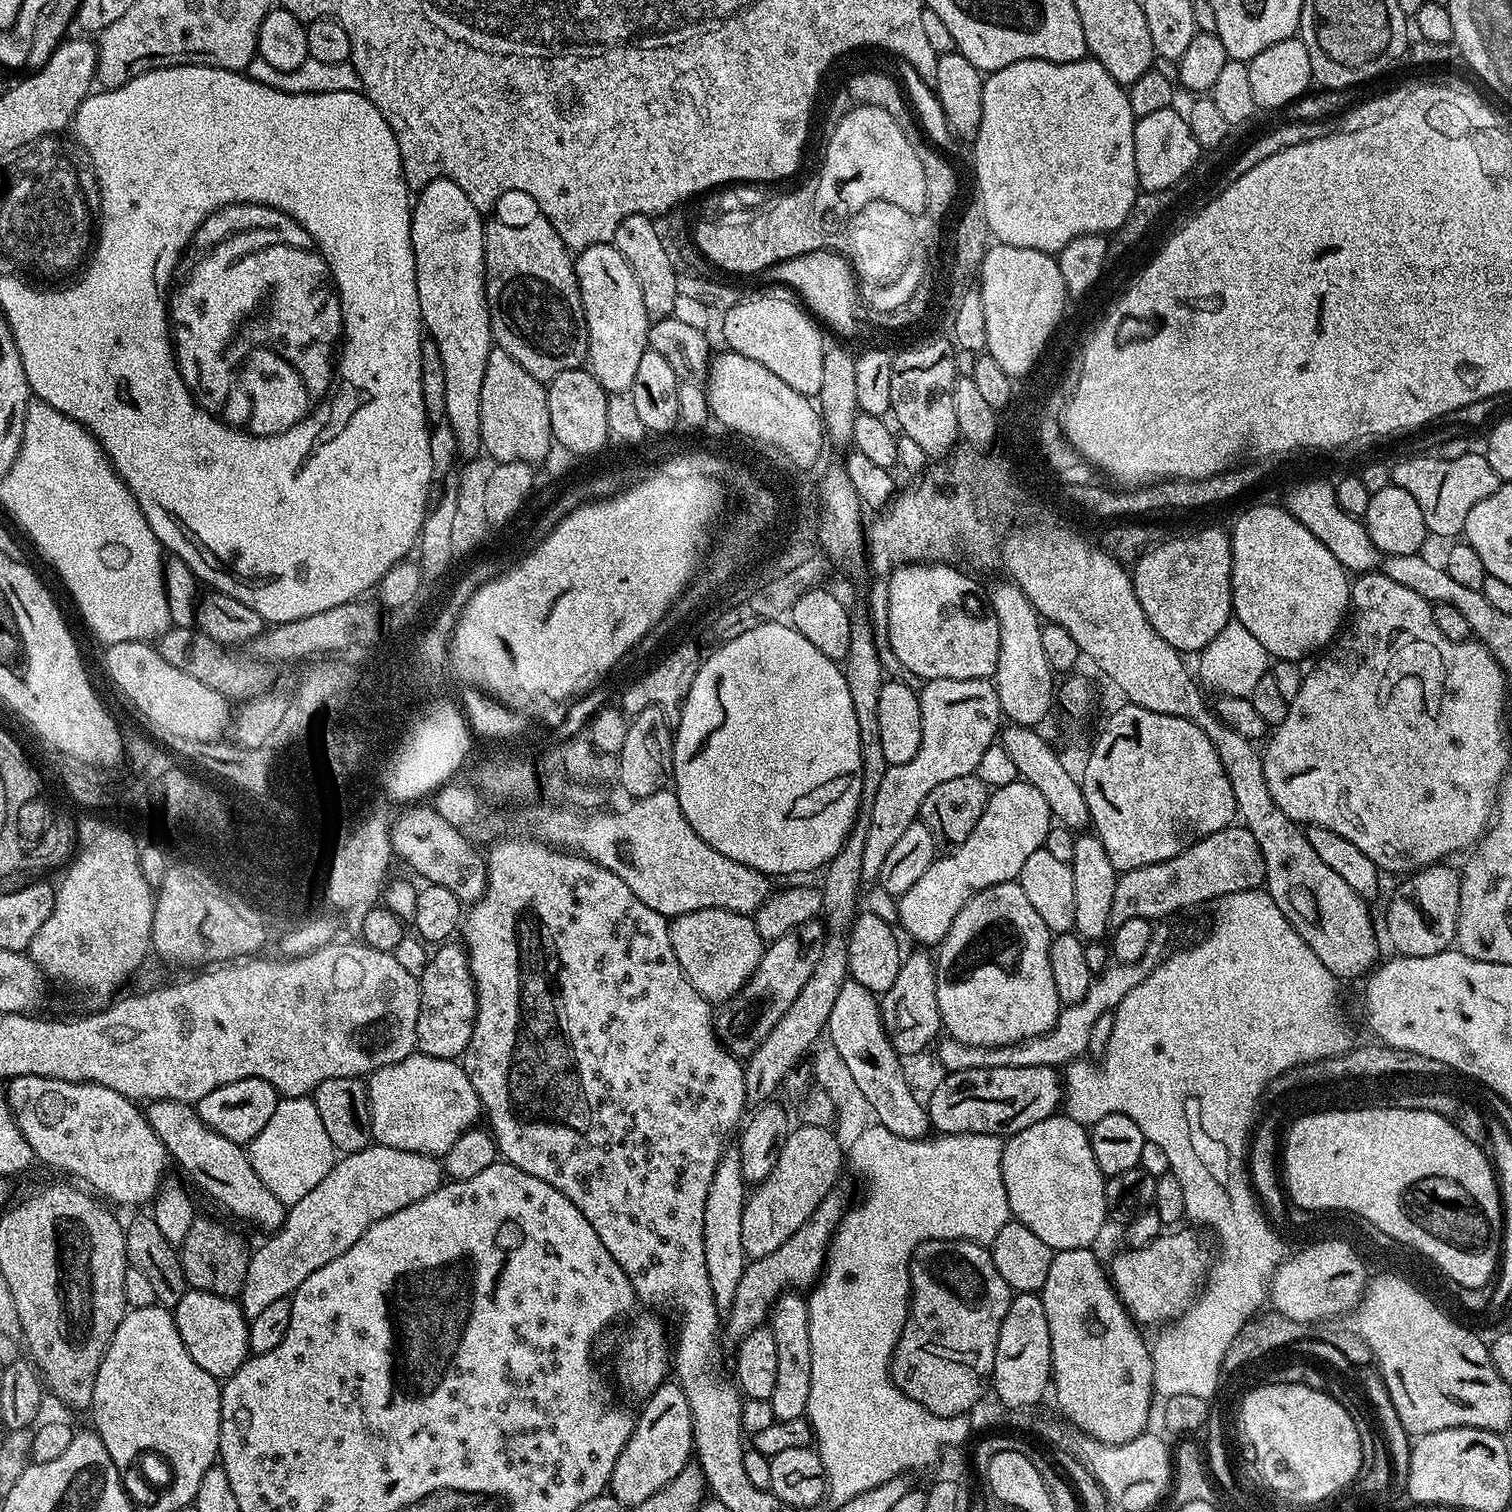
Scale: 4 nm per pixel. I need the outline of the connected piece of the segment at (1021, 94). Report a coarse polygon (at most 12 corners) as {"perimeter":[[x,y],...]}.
{"perimeter":[[1091,58],[985,79],[978,200],[1059,254],[1138,195],[1127,91]]}

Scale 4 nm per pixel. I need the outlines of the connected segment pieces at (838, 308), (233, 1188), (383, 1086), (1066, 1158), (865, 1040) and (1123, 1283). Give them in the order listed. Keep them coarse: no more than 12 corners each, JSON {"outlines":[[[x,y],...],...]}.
{"outlines":[[[846,257],[784,260],[766,279],[797,292],[829,333],[860,336],[870,313]],[[153,1100],[148,1124],[173,1161],[228,1212],[264,1234],[286,1205],[247,1151],[195,1107]],[[456,1060],[367,1077],[372,1138],[443,1158],[481,1119]],[[1057,1114],[1003,1141],[1008,1211],[1056,1252],[1108,1220],[1089,1129]],[[846,980],[826,1034],[898,1137],[923,1139],[914,1099],[875,993]],[[1197,1229],[1129,1247],[1110,1279],[1137,1325],[1175,1321],[1210,1271]]]}

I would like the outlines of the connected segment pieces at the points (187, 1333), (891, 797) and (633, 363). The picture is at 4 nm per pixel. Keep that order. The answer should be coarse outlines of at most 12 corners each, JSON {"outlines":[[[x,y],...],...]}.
{"outlines":[[[190,1290],[174,1315],[190,1358],[215,1380],[248,1359],[235,1299]],[[991,679],[918,692],[922,742],[888,765],[860,871],[879,881],[926,794],[973,775],[1002,728]],[[611,242],[574,263],[586,367],[631,393],[650,321],[630,262]]]}

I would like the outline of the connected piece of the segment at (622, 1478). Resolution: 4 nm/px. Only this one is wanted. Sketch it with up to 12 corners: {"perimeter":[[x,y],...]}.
{"perimeter":[[661,1384],[635,1417],[607,1491],[626,1510],[694,1456],[692,1411]]}

